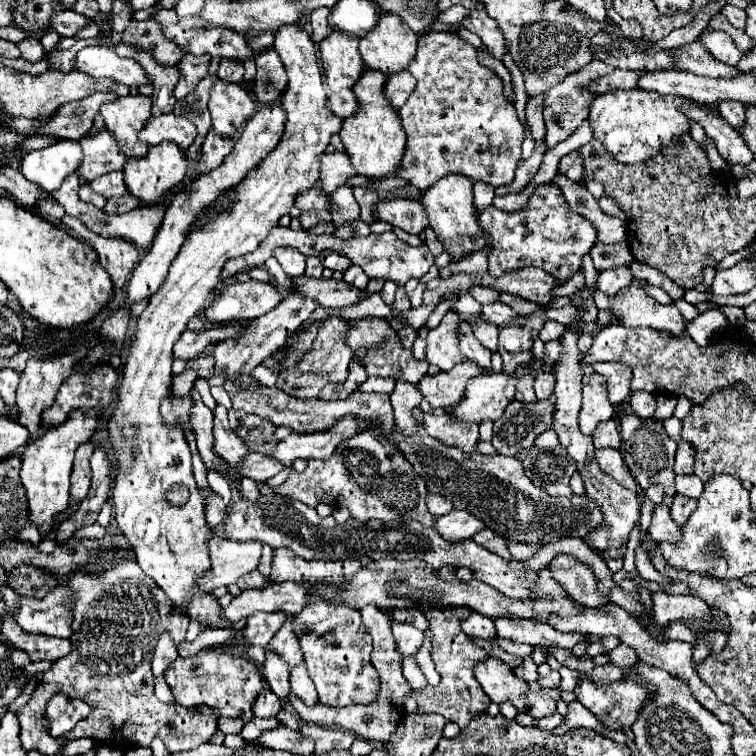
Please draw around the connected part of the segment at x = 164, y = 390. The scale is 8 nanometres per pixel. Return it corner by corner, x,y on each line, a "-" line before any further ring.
285,25
275,33
273,49
279,53
287,69
287,79
289,79
287,91
281,97
281,109
287,113
283,137
277,143
277,147
255,169
251,169
247,177
235,187
237,191
229,195
231,201
225,205
225,209
219,207
213,219
209,219
203,227
193,229
189,237
185,239
185,245
181,247
177,261
173,261
173,265
169,267
169,275
165,283
149,299
149,305
137,319
133,341
125,349
125,357
123,357
121,383
117,387
117,405
107,421
109,441
113,445
115,467
117,467
117,475
113,479
113,509
115,509
117,525
123,531
123,535
129,539
129,543
133,545
137,563
143,569
143,573
151,577
165,591
173,607
181,615
185,615
189,623
193,621
205,629
231,629
233,623
221,615
223,607
219,605
217,597
213,593
199,591
195,585
195,579
203,577
211,569
209,547
207,547
211,531
205,521
205,503
203,503
205,497
201,495
193,479
191,449
183,435
183,429
177,425
167,425
159,411
161,401
171,397
171,385
173,385
171,349
177,337
185,331
187,323
199,311
203,311
213,299
213,293
217,291
217,285
221,283
221,273
225,269
225,263
245,253
253,253
257,245
269,235
269,229
275,227
277,221
291,211
295,195
315,185
319,177
319,155
325,153
329,139
335,133
339,133
343,125
343,119
327,109
327,99
325,99
325,91
321,85
321,73
317,65
317,51
315,51
315,45
309,33
297,25

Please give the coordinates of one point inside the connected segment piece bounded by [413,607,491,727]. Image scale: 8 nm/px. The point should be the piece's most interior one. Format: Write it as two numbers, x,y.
458,697

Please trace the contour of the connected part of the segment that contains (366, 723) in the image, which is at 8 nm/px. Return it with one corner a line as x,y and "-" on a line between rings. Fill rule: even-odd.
365,607
361,609
363,615
363,625
369,631
371,639
373,639
373,651
371,651
371,663
379,673
379,681
381,687
377,691
377,701
369,707
345,707
345,709
335,709
329,705
321,705
315,703
313,707
305,705
301,699
297,699
297,695
289,695
285,701
287,705
291,705
295,709
295,713
301,717
301,721
305,723
315,723
321,727
335,727
335,729
343,729
343,731
351,731
357,737
365,739
365,741
373,741
373,743
381,743
381,745
389,745
391,743
391,735
397,731
399,723
405,717
405,697
411,697
413,689
409,687
407,679
403,677
403,655
397,651
397,643
391,635
391,619
385,611
377,609
377,607

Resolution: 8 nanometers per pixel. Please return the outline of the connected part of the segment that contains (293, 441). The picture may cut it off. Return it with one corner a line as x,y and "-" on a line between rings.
343,417
333,429
319,433
291,433
285,441
279,441
269,455
281,465
293,465
297,459
327,459
341,441
353,437
353,433
365,431
369,425
361,425
355,417

